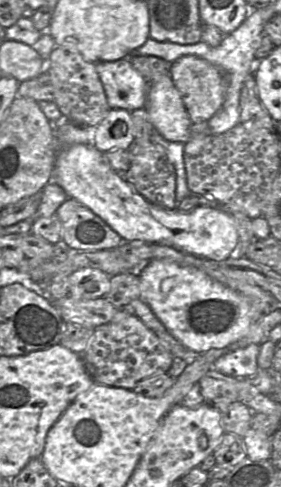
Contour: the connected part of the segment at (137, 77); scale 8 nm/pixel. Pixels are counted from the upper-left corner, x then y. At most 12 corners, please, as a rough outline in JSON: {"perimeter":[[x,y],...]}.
{"perimeter":[[129,57],[98,62],[111,109],[146,106],[152,81]]}

